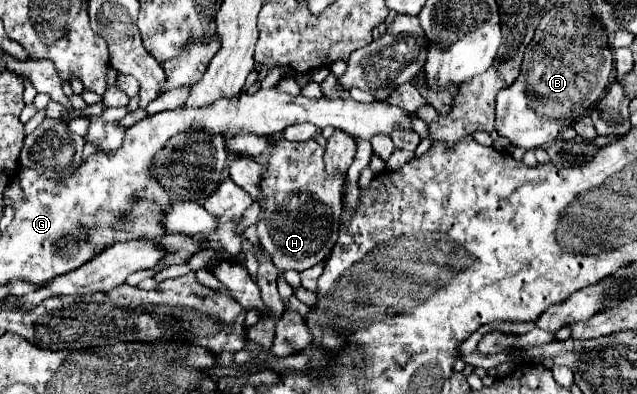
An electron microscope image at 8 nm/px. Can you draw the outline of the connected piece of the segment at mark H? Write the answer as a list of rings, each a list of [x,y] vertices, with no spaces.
[[[277,139],[269,151],[269,171],[261,183],[265,217],[257,223],[261,247],[273,255],[277,269],[303,271],[329,257],[339,231],[345,173],[325,173],[325,151],[317,141],[289,143]]]

